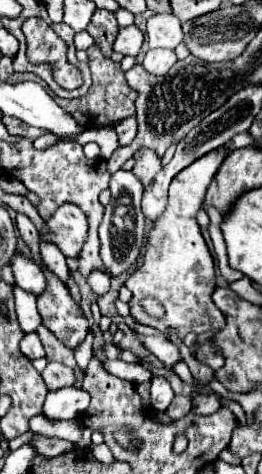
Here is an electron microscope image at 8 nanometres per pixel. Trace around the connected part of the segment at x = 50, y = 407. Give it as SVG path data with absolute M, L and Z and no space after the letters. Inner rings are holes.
M63 387L51 391L45 399L43 415L49 419L75 419L89 407L89 393L81 387Z

